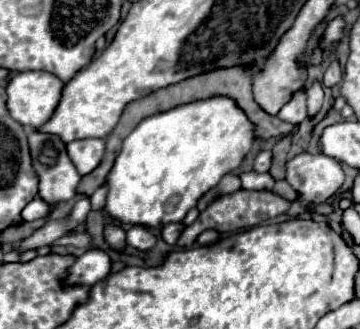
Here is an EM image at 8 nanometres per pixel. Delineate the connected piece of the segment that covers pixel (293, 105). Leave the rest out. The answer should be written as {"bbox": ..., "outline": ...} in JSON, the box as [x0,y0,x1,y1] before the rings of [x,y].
{"bbox":[279,89,307,125],"outline":[[[305,89],[297,91],[293,99],[279,111],[279,117],[283,117],[291,125],[299,125],[307,117],[307,107],[305,107]]]}

